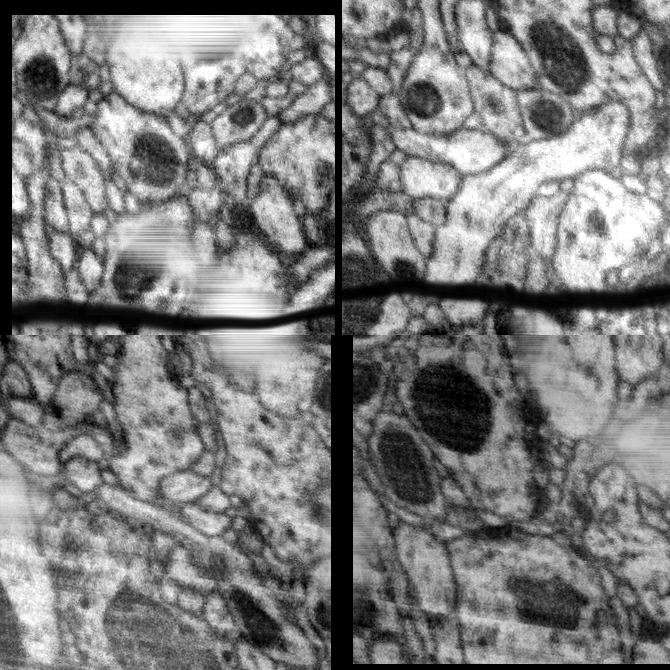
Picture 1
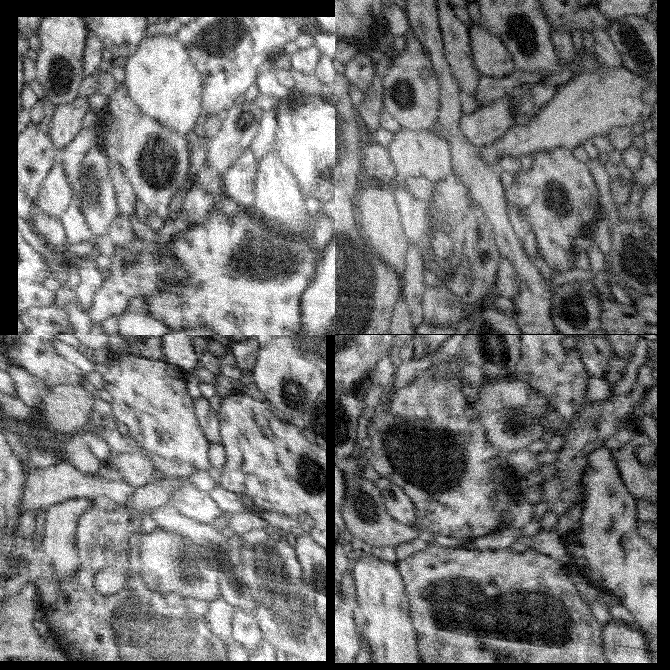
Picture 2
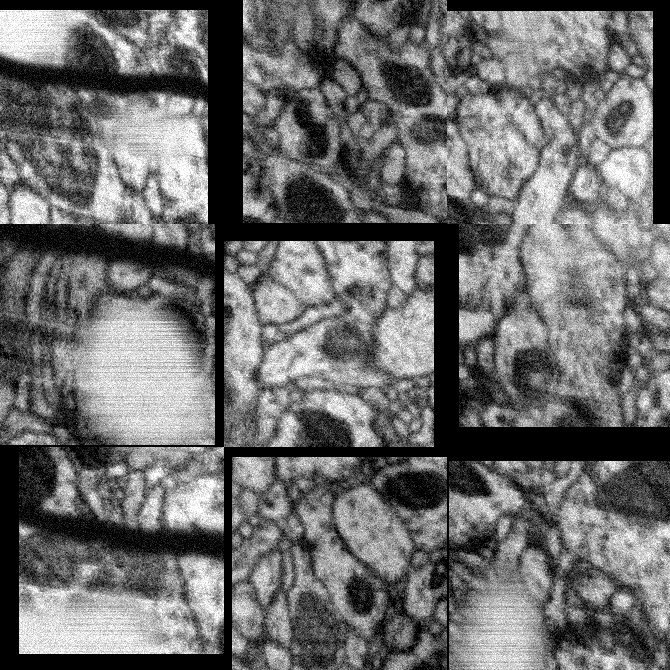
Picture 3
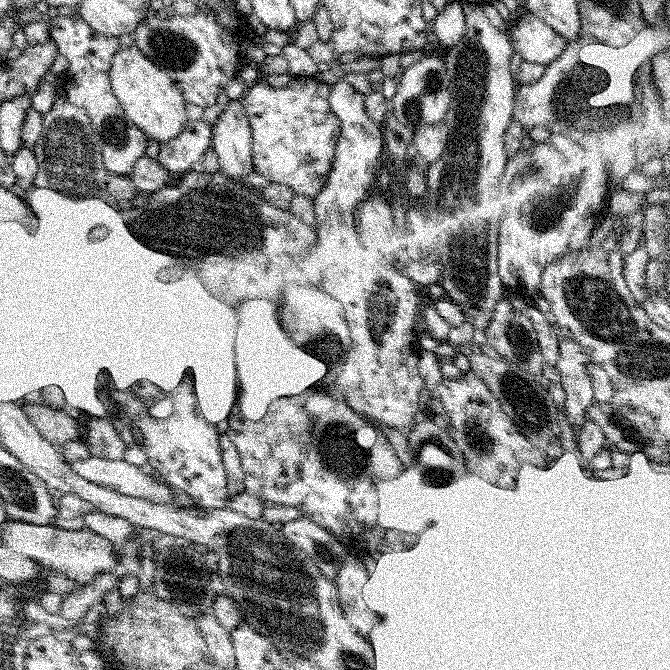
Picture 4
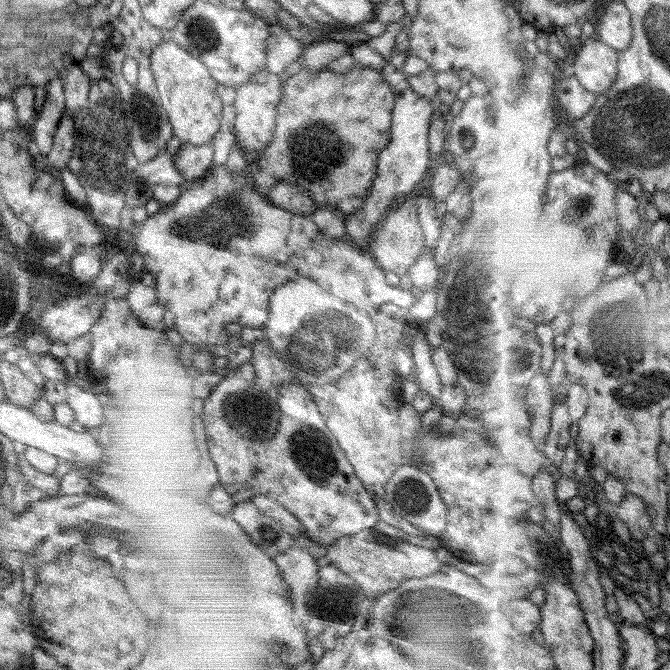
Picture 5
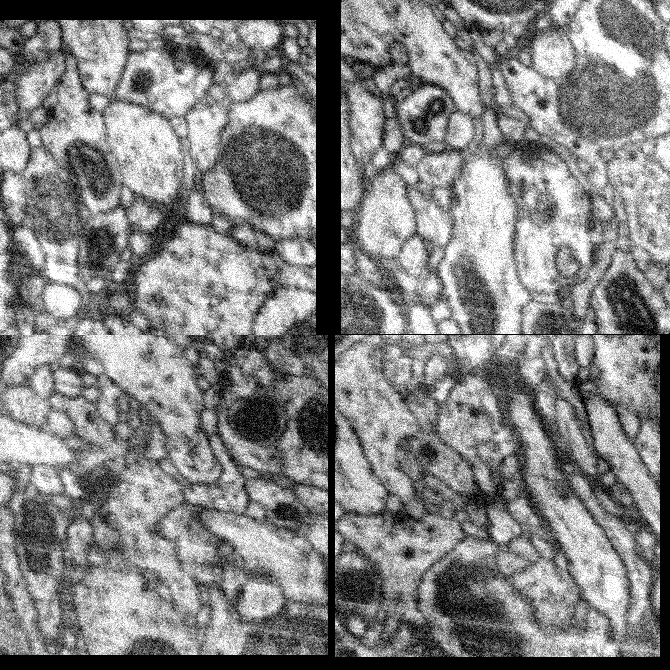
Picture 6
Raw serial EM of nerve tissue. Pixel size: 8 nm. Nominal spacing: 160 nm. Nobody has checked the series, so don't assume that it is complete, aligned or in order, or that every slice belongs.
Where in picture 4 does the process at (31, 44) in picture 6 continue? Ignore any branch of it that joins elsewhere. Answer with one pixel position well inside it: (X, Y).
(8, 80)

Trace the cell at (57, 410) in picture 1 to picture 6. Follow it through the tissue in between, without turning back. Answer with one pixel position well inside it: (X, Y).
(22, 403)

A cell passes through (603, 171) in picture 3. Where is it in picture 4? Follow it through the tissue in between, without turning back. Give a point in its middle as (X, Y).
(428, 145)

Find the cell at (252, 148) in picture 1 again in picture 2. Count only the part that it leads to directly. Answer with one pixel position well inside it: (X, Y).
(239, 180)

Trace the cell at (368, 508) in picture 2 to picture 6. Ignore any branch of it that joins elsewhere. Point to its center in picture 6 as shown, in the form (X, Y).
(402, 549)

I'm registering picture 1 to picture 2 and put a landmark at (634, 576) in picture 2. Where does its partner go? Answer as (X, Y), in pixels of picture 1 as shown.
(649, 561)

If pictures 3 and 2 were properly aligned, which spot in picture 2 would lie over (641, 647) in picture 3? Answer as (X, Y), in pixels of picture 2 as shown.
(186, 373)

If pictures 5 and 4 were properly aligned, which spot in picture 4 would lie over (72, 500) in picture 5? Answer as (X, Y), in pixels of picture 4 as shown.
(113, 527)

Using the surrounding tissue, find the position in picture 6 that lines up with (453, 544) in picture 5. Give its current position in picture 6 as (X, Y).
(467, 502)

